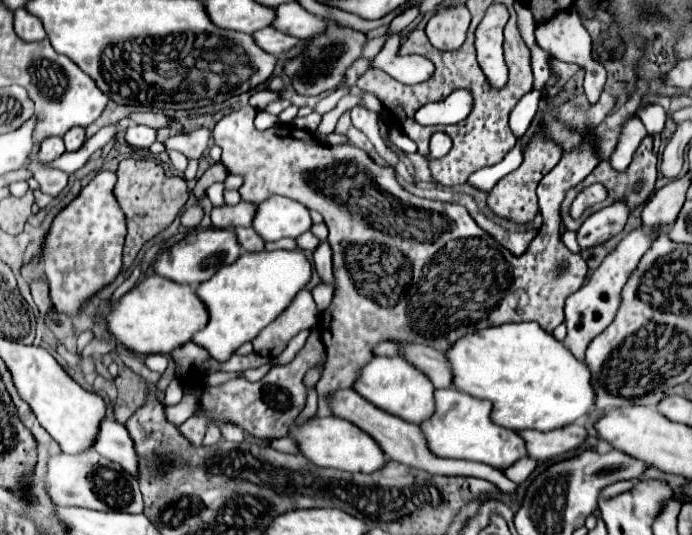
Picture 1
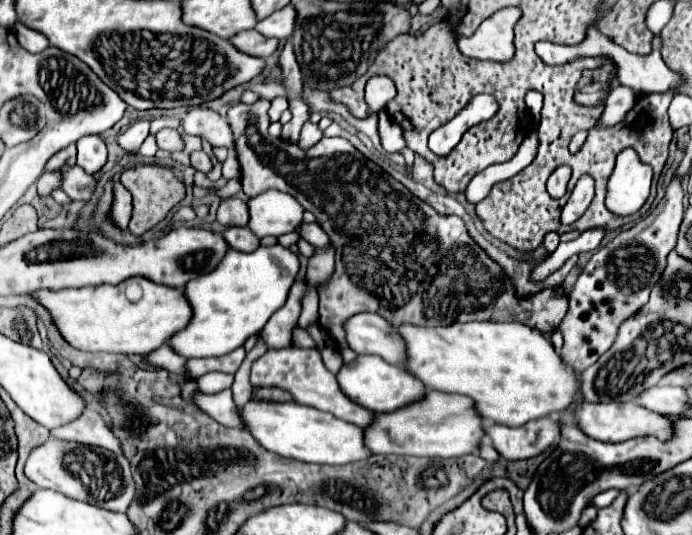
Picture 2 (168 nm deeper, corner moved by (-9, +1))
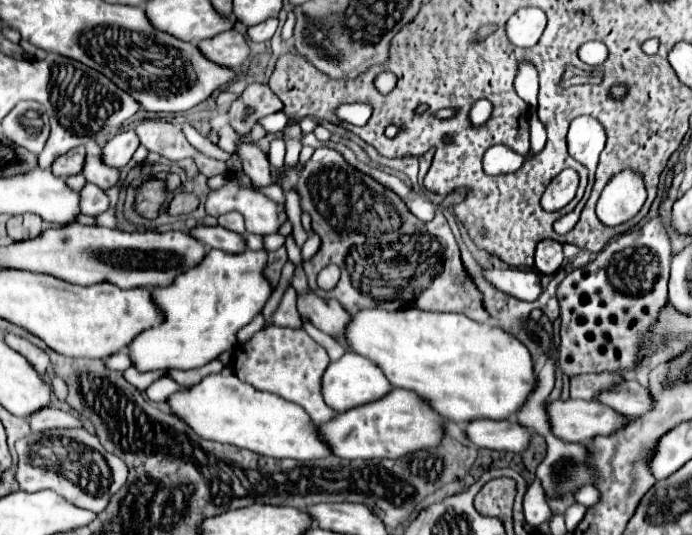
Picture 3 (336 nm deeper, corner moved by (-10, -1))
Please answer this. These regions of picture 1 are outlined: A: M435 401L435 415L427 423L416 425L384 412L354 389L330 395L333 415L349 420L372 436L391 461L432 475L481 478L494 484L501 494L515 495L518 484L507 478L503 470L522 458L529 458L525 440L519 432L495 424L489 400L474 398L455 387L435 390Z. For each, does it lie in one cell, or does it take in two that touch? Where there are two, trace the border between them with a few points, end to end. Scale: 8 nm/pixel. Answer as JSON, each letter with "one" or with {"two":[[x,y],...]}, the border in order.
{"A":{"two":[[419,425],[426,436],[429,448],[438,455],[489,463],[502,471]]}}

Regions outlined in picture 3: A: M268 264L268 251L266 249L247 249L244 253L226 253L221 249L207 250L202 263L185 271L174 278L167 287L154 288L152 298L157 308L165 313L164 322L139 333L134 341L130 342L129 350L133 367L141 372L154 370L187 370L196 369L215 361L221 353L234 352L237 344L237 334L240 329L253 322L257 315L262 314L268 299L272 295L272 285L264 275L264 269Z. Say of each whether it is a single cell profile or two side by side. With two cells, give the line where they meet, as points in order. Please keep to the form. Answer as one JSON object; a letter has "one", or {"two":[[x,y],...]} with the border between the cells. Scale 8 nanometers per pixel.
{"A":"one"}

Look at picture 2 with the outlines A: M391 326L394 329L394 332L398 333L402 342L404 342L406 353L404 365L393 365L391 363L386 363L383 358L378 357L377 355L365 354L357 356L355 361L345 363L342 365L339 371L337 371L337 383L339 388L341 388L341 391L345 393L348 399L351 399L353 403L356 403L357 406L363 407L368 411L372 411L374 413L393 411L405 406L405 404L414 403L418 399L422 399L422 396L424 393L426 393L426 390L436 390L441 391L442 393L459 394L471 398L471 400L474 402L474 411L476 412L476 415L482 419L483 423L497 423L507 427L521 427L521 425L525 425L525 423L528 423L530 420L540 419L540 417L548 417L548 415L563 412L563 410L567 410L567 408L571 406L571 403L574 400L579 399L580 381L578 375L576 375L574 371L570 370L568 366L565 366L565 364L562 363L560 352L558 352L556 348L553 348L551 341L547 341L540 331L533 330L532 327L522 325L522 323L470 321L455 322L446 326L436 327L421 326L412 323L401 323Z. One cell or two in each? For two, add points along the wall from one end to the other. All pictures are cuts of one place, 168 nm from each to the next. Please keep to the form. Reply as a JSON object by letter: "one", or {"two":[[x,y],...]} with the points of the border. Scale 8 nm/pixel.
{"A":{"two":[[403,365],[406,370],[420,381],[425,390]]}}

